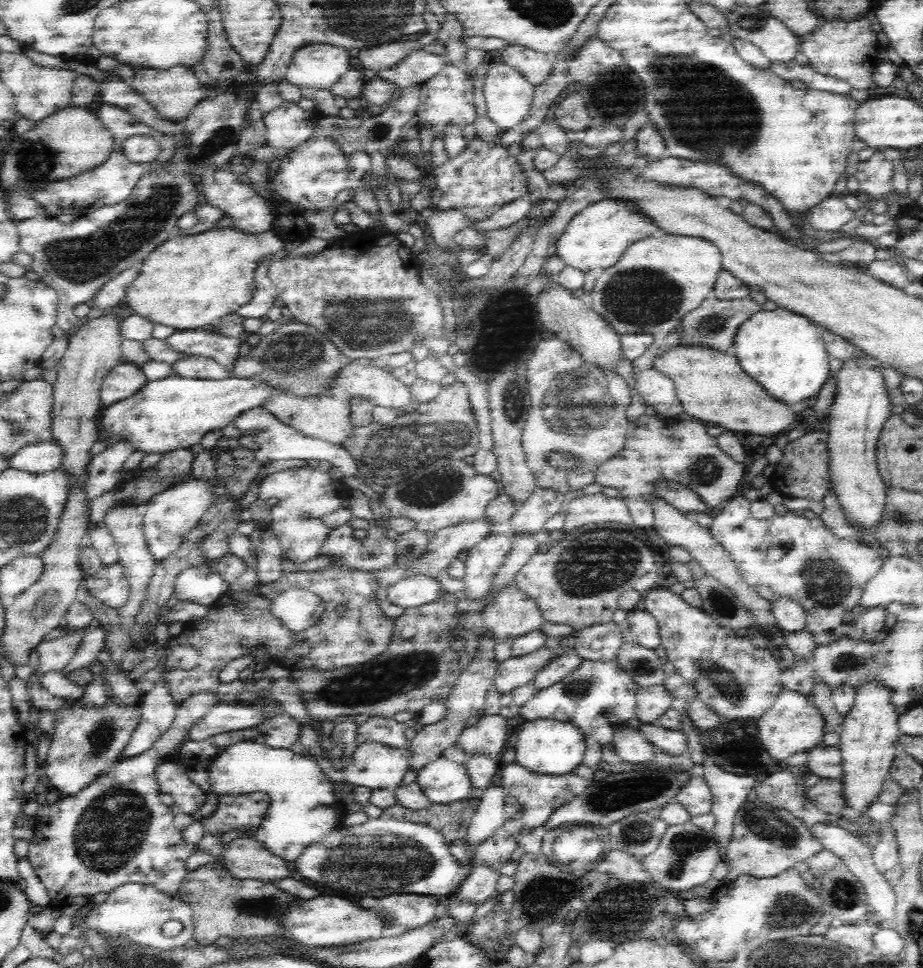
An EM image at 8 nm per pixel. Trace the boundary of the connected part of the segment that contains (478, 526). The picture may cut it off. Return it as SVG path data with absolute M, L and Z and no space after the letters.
M487 518L468 520L437 530L431 536L426 554L413 566L413 572L435 576L448 593L460 592L462 581L448 576L446 568L462 550L474 548L499 527Z

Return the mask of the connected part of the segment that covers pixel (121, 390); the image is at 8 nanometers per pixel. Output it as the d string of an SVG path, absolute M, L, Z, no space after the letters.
M120 362L102 380L100 403L104 407L116 404L136 394L146 384L142 369L134 364Z

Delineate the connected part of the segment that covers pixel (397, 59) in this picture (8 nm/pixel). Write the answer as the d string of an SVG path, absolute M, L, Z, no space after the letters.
M425 32L410 39L394 41L392 44L359 50L356 58L358 58L362 70L383 71L391 69L402 63L408 55L421 51L428 44L432 44L435 38L436 34L430 35L430 33Z

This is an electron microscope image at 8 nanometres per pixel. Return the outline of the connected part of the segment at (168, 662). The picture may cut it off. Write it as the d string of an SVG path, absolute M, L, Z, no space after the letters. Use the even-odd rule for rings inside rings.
M339 566L339 567L328 567L328 568L324 568L324 569L323 569L323 570L319 570L319 571L312 571L312 572L308 572L308 571L294 571L294 572L290 572L290 573L283 573L283 574L282 574L282 576L280 576L280 578L276 578L276 580L274 580L274 582L268 582L268 584L262 584L262 583L260 583L260 582L259 582L259 583L258 583L258 584L256 584L256 586L254 586L254 588L250 588L250 590L229 590L229 589L228 589L228 590L227 590L227 592L226 592L226 593L224 593L224 596L222 596L222 598L220 598L220 600L218 600L218 602L215 602L215 604L212 604L212 605L210 605L210 606L209 606L209 610L208 610L208 612L207 612L207 614L206 614L206 616L203 616L203 617L202 617L202 618L200 618L200 619L199 619L199 620L196 620L196 621L194 621L194 622L191 622L191 623L190 623L190 624L187 624L187 625L186 625L186 626L185 626L185 629L184 629L184 630L183 630L183 632L182 632L182 633L181 633L181 634L180 634L180 635L178 635L178 636L177 636L177 637L175 637L175 638L174 638L174 639L173 639L173 641L172 641L172 642L171 642L171 643L170 643L170 645L169 645L169 647L168 647L168 648L169 648L169 650L168 650L168 652L167 652L167 655L168 655L168 658L166 658L166 660L165 660L165 668L166 668L166 672L164 672L164 673L163 673L163 676L165 676L165 680L167 680L167 682L168 682L168 685L170 685L170 693L172 693L172 697L173 697L173 698L174 698L174 701L176 701L176 705L177 705L177 706L178 706L178 705L180 705L180 704L181 704L181 703L182 703L182 702L183 702L183 701L186 701L186 700L187 700L187 699L188 699L188 698L189 698L189 697L190 697L190 696L193 696L193 695L194 695L194 694L195 694L195 693L198 693L198 692L201 692L201 691L216 691L216 690L217 690L217 689L218 689L218 687L219 687L219 684L220 684L220 681L219 681L219 679L218 679L218 674L220 674L220 672L222 672L222 670L223 670L223 669L224 669L224 668L225 668L225 667L226 667L226 666L227 666L227 665L228 665L228 664L229 664L229 662L232 662L232 660L235 660L235 659L238 659L238 658L242 658L242 657L244 657L244 656L248 656L248 657L255 657L255 655L256 655L256 652L257 652L257 649L260 649L260 648L261 648L261 647L263 647L263 648L264 648L264 650L265 650L265 651L266 651L266 655L268 655L268 656L269 656L269 657L270 657L270 660L271 660L271 662L272 662L272 663L273 663L273 664L276 664L276 665L280 665L280 666L283 666L283 667L284 667L284 668L288 668L288 669L289 669L289 670L295 670L295 671L298 671L298 670L316 670L316 671L317 671L317 672L338 672L338 670L342 670L342 668L356 668L356 667L361 667L361 666L362 666L362 664L368 664L368 663L370 663L370 662L372 662L372 660L378 660L378 658L379 658L379 657L380 657L380 656L382 656L382 655L384 655L384 654L385 654L385 653L386 653L386 650L388 650L388 648L389 648L389 646L390 646L390 642L392 642L392 638L393 638L393 636L394 636L394 628L395 628L395 624L396 624L396 619L393 619L393 618L392 618L392 617L388 617L388 616L386 616L386 615L385 615L385 614L384 614L384 612L383 612L383 611L382 611L382 610L381 610L381 608L380 608L380 605L379 605L379 602L378 602L378 601L379 601L379 600L378 600L378 599L377 599L377 597L376 597L376 592L378 592L378 588L380 588L380 585L379 585L379 584L378 584L378 581L377 581L377 578L376 578L376 577L375 577L375 574L374 574L374 573L373 573L373 572L364 572L364 571L361 571L361 570L356 570L356 569L353 569L353 570L351 570L351 569L350 569L350 568L349 568L349 569L347 569L347 568L345 568L345 567L344 567L344 566ZM288 588L301 588L301 589L306 589L306 590L311 590L311 591L312 591L312 592L313 592L313 593L314 593L314 594L316 594L316 596L318 596L318 597L320 597L320 600L322 600L322 601L324 601L324 610L325 610L325 611L324 611L324 612L323 612L323 615L322 615L322 616L321 616L321 617L320 617L320 619L319 619L319 620L318 620L318 622L316 622L316 624L314 624L314 626L312 626L312 627L310 627L310 628L306 628L306 630L304 630L304 632L300 632L300 633L294 633L294 634L293 634L293 633L292 633L292 632L290 632L290 630L287 630L287 629L286 629L286 626L284 626L284 625L282 625L282 622L281 622L281 621L280 621L280 619L278 619L278 618L276 618L276 616L274 616L274 614L272 614L272 612L271 612L271 603L272 603L272 602L273 602L273 600L274 600L274 598L276 598L276 596L278 596L278 595L279 595L279 594L280 594L280 593L281 593L281 592L284 592L284 590L286 590L286 589L288 589ZM270 614L271 614L271 615L273 615L273 616L274 616L274 618L272 618L272 619L271 619L271 620L269 620L269 621L268 621L268 622L265 622L265 621L264 621L264 618L265 618L265 616L268 616L268 618L270 618Z

